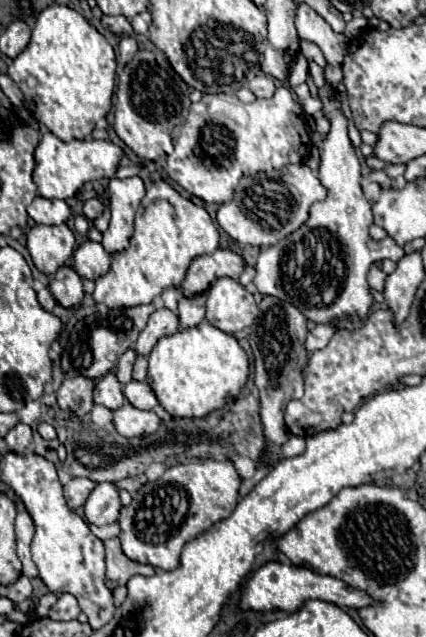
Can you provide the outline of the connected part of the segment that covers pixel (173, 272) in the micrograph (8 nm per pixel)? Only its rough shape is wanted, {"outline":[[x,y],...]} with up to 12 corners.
{"outline":[[155,181],[131,249],[95,281],[107,307],[179,287],[197,255],[219,249],[209,213]]}

